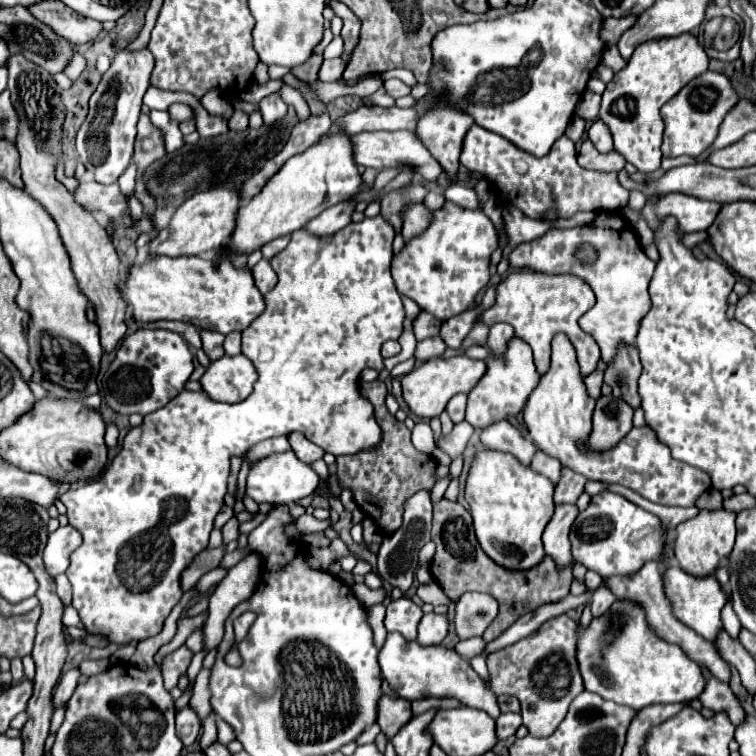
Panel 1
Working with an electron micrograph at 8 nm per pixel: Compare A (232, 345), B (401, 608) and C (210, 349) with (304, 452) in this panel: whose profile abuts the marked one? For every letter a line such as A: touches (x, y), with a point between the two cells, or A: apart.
A: apart
B: apart
C: apart

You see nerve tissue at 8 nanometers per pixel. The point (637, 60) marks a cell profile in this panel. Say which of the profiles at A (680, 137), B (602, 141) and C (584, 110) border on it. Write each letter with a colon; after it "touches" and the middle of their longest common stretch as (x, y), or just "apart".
A: touches (666, 102)
B: touches (609, 132)
C: touches (600, 105)

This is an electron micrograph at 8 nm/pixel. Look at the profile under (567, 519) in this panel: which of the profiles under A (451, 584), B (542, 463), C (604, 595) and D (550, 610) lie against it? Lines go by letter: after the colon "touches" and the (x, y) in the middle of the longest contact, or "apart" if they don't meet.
A: touches (555, 564)
B: apart
C: apart
D: apart

